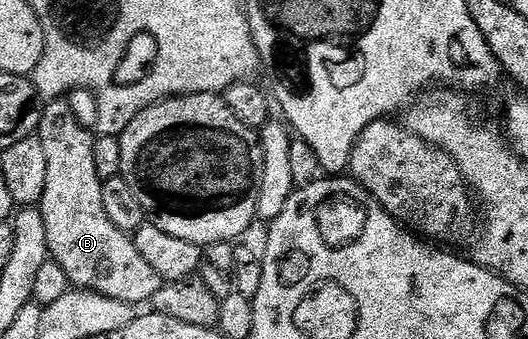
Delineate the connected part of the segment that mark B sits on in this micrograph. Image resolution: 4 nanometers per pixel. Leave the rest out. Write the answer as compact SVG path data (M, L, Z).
M54 99L43 108L38 124L37 137L44 143L44 155L48 158L48 183L44 183L44 195L40 202L44 231L48 231L48 251L53 264L60 266L71 286L92 293L99 293L108 299L120 299L135 307L141 301L153 302L156 291L160 291L163 279L148 267L148 262L136 251L133 240L124 230L118 229L116 222L106 210L106 197L102 194L104 178L96 175L96 155L94 154L95 134L85 129L74 118L74 109L69 100Z

